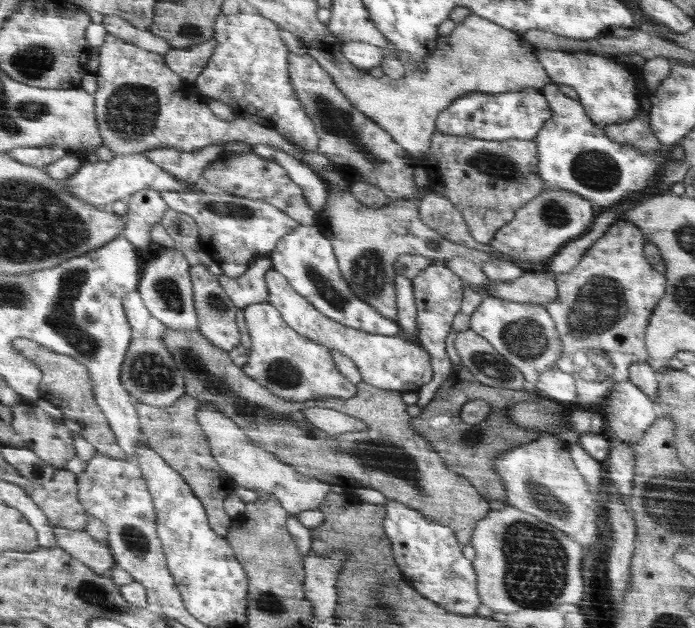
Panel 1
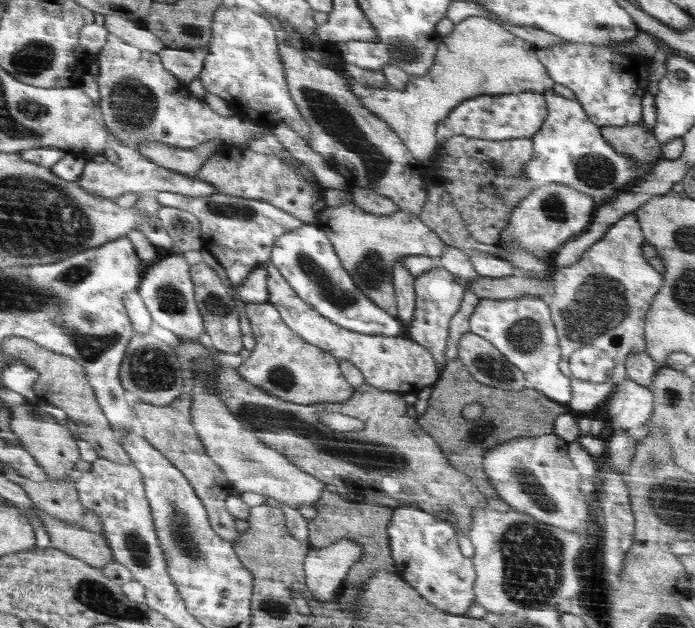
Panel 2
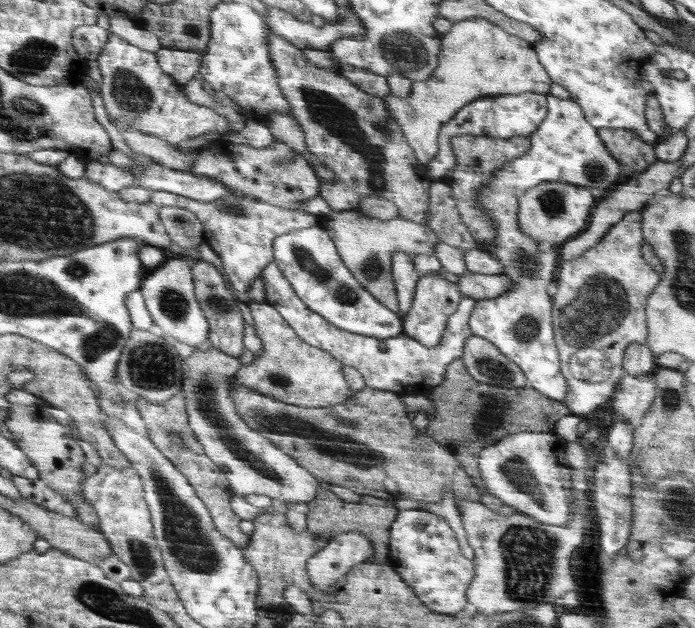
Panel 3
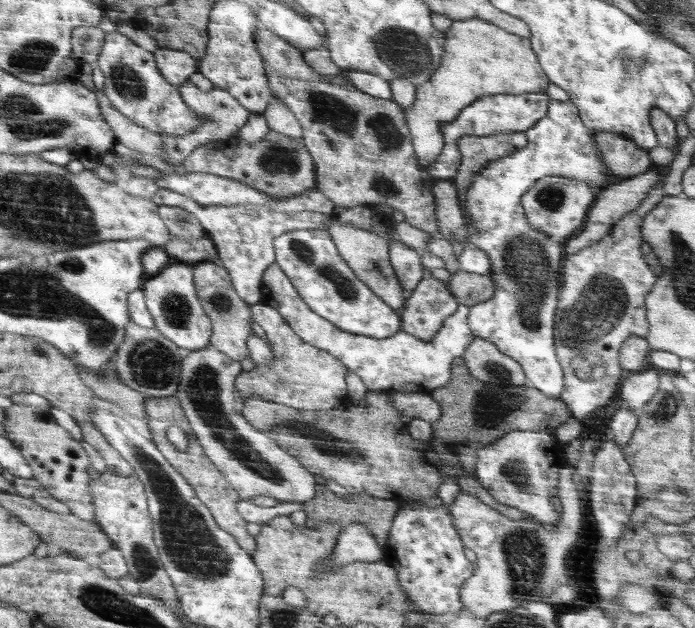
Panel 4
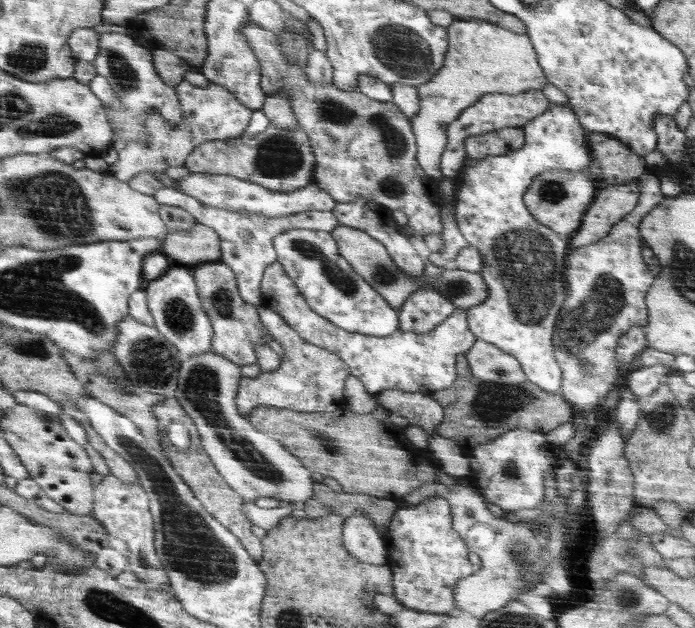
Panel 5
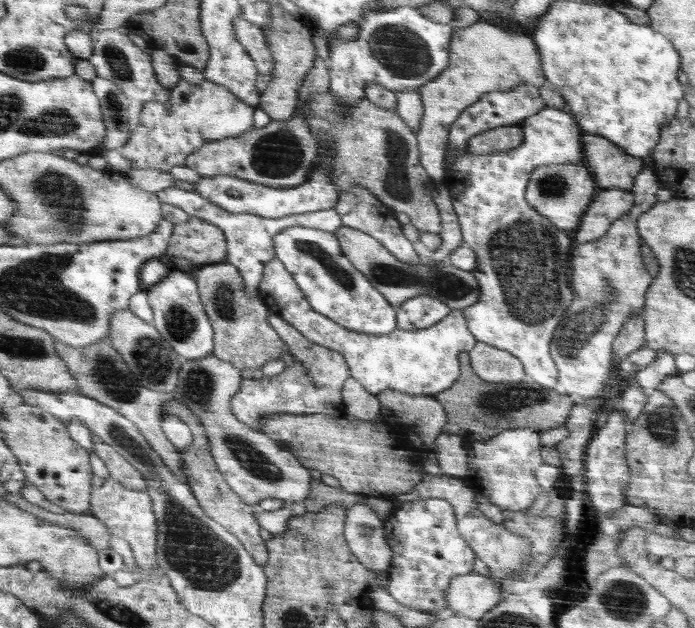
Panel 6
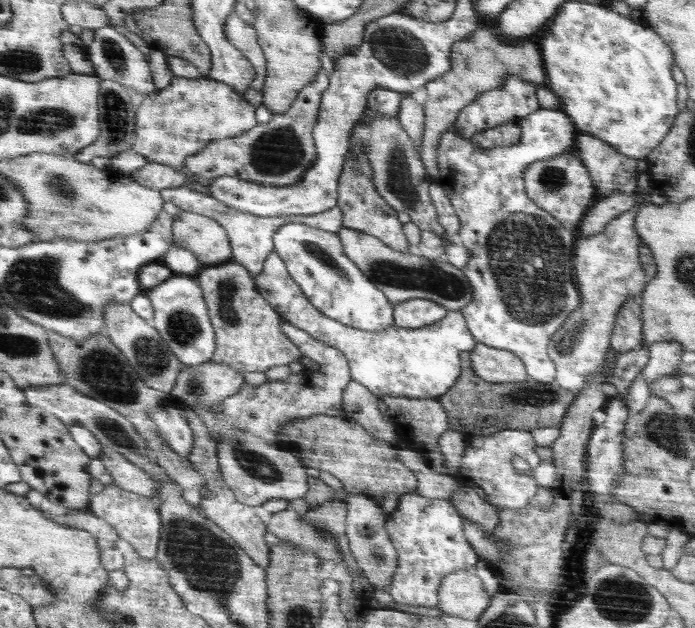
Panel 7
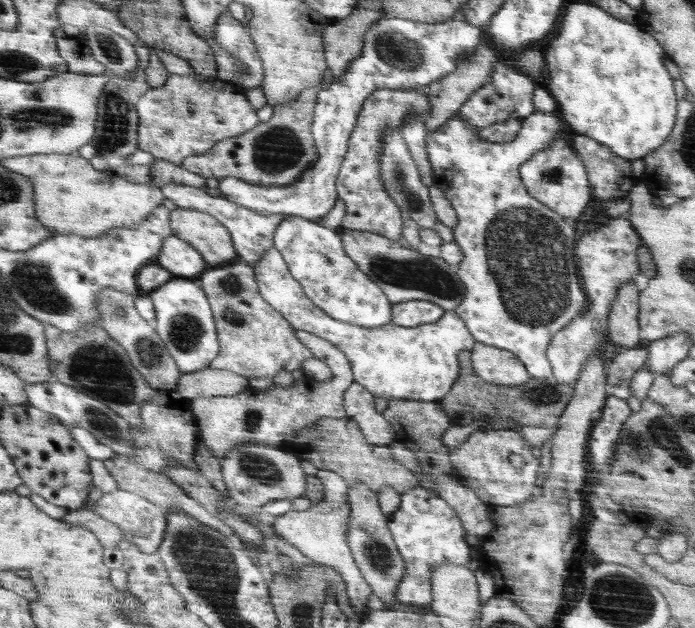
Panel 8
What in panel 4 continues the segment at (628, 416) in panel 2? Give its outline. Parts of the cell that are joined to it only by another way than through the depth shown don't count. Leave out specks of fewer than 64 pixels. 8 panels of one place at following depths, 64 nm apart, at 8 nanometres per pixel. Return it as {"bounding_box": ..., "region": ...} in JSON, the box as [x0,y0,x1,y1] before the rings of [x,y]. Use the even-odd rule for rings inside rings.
{"bounding_box":[617,366,663,411],"region":[[[652,366],[643,371],[630,372],[617,393],[620,404],[636,411],[644,407],[648,401],[652,401],[652,397],[659,390],[660,372],[663,370]]]}

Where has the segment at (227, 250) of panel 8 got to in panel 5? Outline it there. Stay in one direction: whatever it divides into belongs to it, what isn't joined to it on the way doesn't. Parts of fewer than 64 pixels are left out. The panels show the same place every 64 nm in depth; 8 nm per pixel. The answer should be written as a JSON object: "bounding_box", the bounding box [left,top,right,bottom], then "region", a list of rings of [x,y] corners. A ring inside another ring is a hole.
{"bounding_box":[164,223,223,268],"region":[[[198,223],[194,230],[170,232],[165,240],[164,252],[175,263],[196,268],[210,262],[221,262],[223,237],[215,228]]]}

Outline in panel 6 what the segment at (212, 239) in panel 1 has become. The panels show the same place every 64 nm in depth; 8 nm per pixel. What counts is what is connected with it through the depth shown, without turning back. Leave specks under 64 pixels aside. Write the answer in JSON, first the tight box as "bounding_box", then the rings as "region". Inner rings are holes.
{"bounding_box":[158,187,343,297],"region":[[[169,187],[158,192],[160,199],[164,204],[174,204],[180,206],[189,212],[192,216],[210,220],[212,224],[218,224],[223,231],[227,233],[227,241],[230,255],[227,261],[238,265],[244,281],[246,281],[247,296],[258,297],[258,287],[263,277],[263,270],[267,262],[275,257],[275,248],[273,245],[273,236],[282,232],[285,228],[291,226],[301,226],[314,228],[325,232],[335,233],[337,229],[343,226],[340,215],[334,210],[316,210],[316,212],[304,212],[300,214],[281,216],[280,218],[266,218],[257,214],[247,212],[230,212],[221,206],[218,206],[210,199],[200,195],[198,191],[188,191],[184,188]]]}

